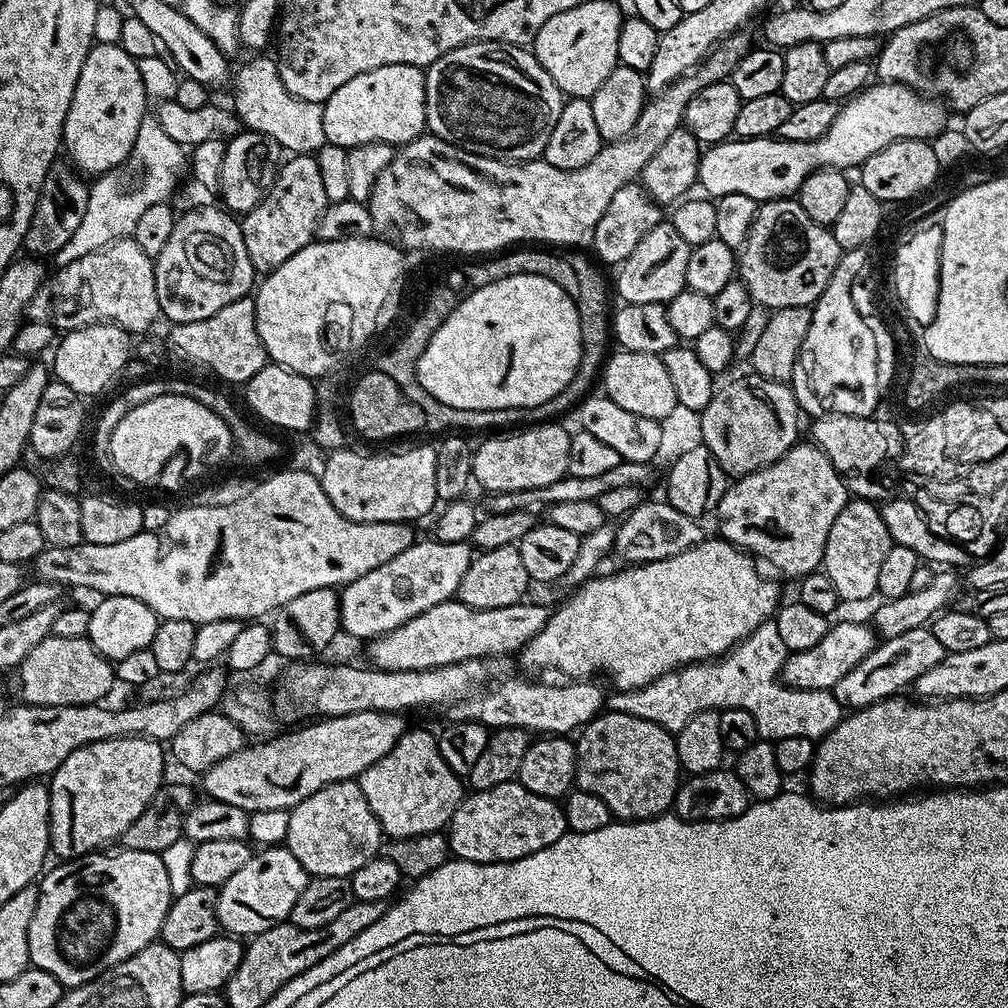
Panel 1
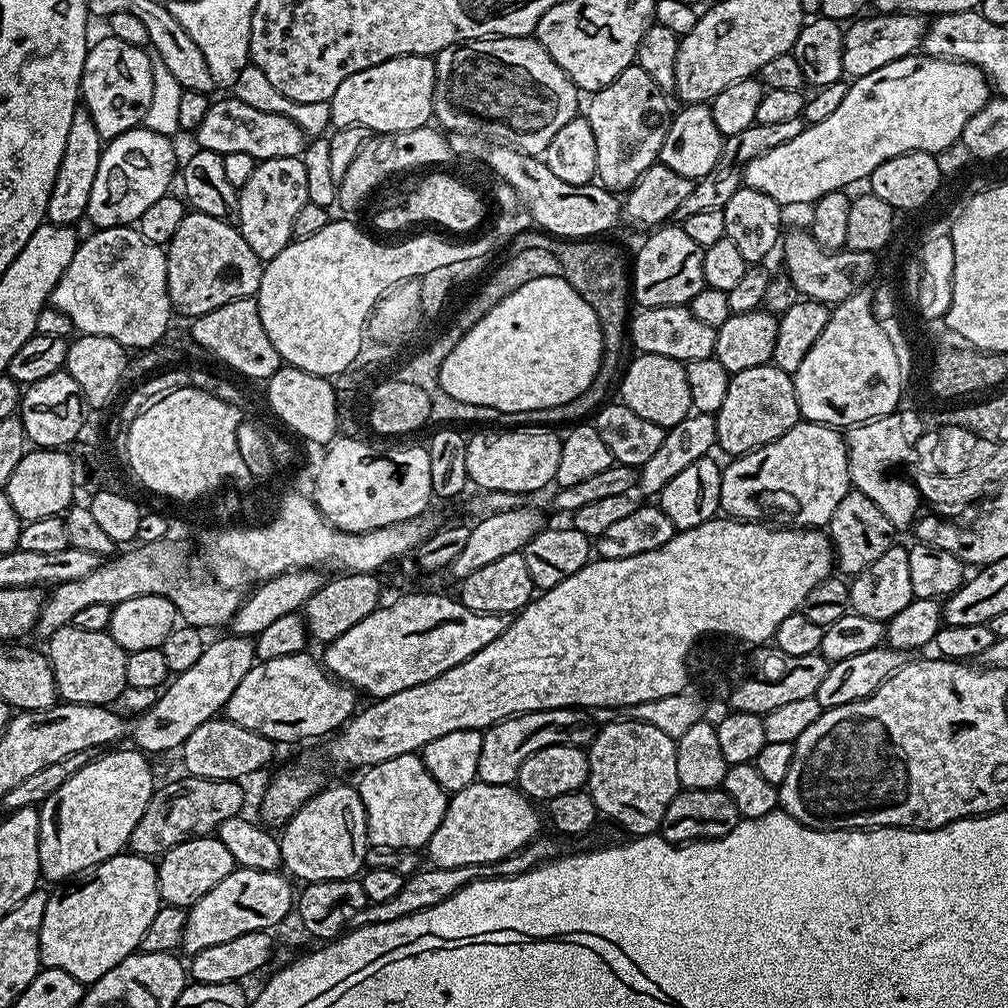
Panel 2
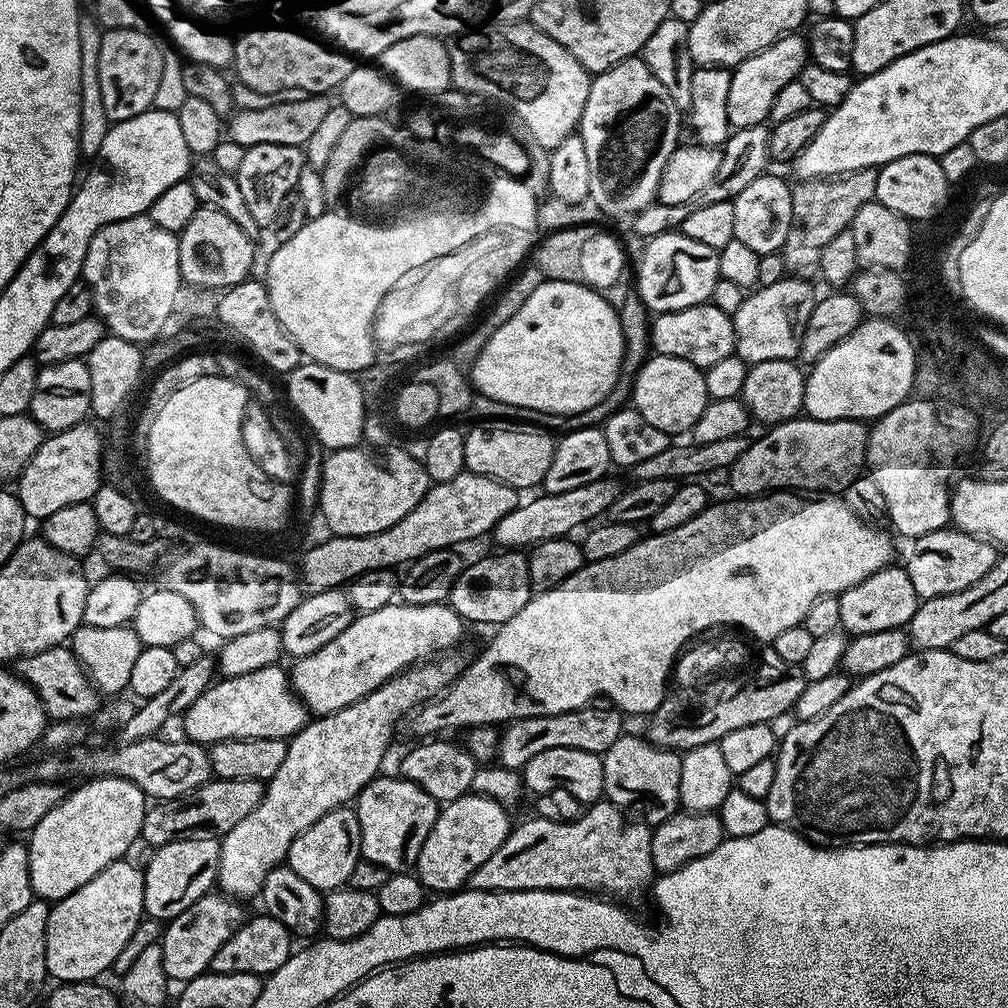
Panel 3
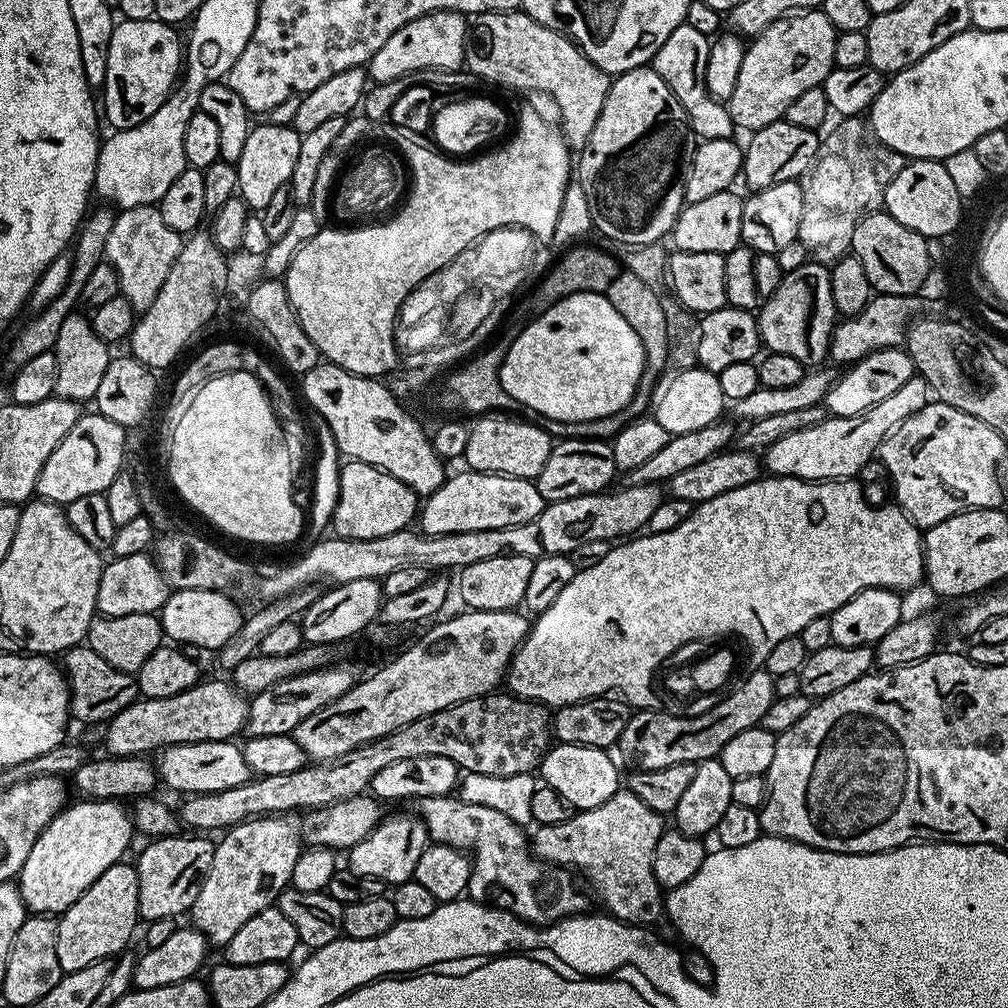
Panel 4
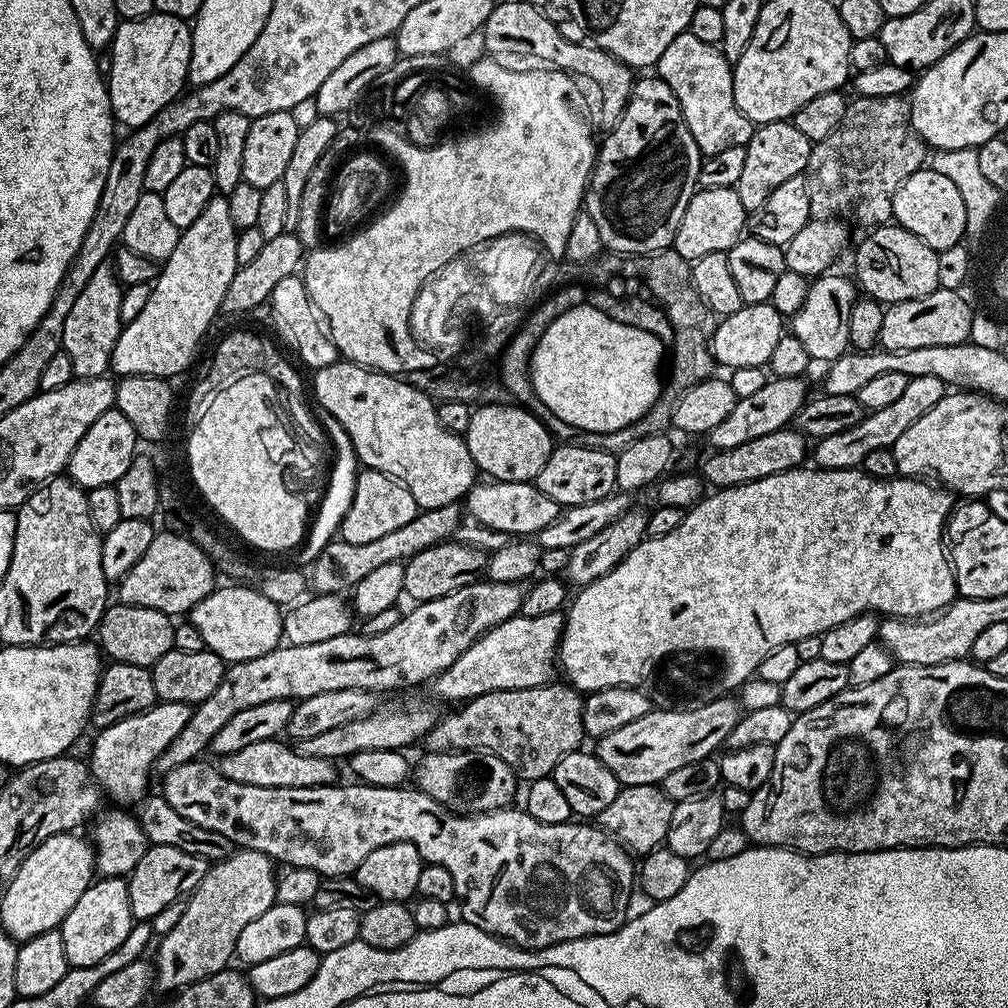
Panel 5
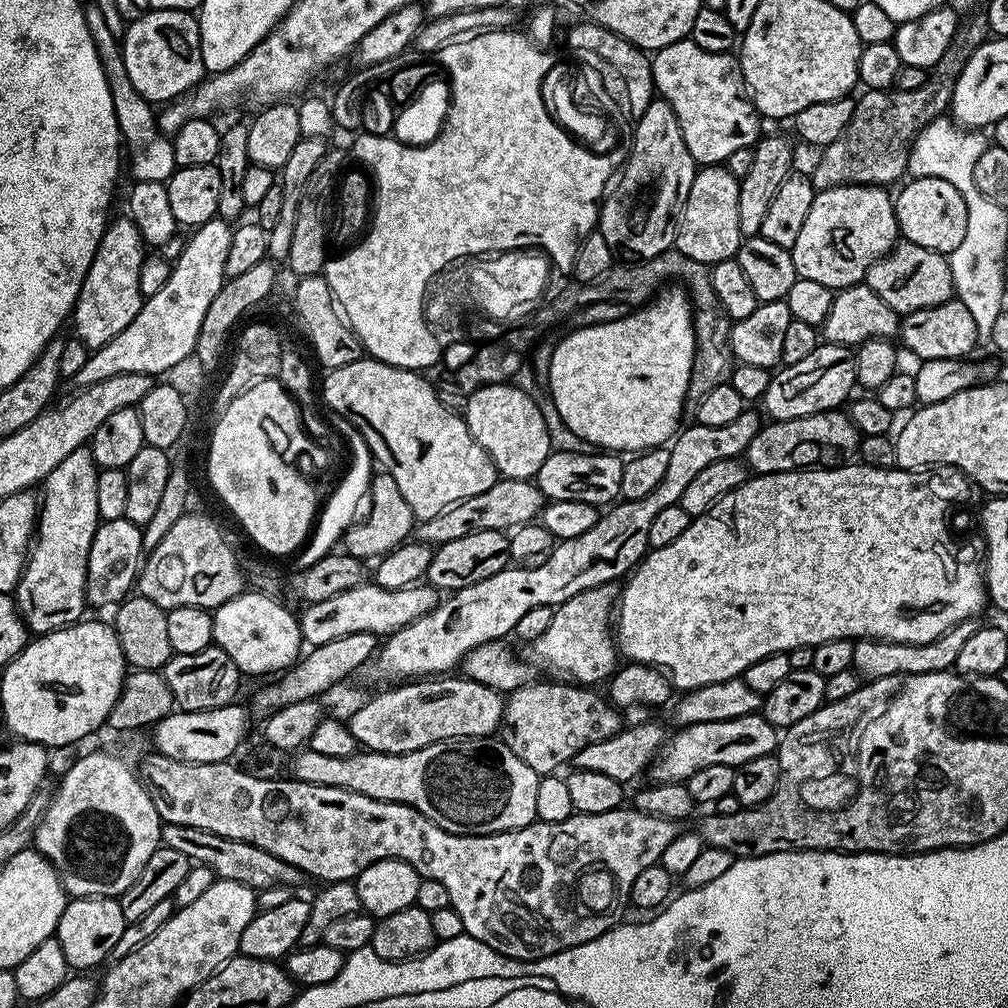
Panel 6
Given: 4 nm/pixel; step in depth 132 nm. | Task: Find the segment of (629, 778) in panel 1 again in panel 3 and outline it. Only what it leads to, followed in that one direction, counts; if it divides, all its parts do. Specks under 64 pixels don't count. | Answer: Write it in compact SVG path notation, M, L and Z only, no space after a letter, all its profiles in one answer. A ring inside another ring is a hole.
M620 736L610 750L602 754L604 762L604 796L617 806L645 804L649 825L661 824L681 807L679 782L681 781L681 753L668 748L657 748L644 736Z

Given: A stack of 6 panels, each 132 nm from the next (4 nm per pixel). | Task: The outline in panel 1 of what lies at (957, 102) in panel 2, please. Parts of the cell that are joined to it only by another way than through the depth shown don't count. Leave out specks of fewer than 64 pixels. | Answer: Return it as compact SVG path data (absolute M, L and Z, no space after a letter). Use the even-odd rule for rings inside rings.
M872 82L837 111L834 122L830 122L830 130L826 130L826 134L822 134L822 138L814 142L790 142L763 136L753 140L729 138L723 144L705 147L700 157L698 184L699 187L704 187L709 192L705 193L712 198L726 194L750 194L750 198L758 202L792 198L799 193L802 182L806 182L806 178L820 168L856 170L866 162L866 158L870 158L870 154L878 154L878 150L899 140L931 141L939 132L944 131L949 123L948 115L950 115L949 109L939 99L924 96L921 92L907 88L905 84Z

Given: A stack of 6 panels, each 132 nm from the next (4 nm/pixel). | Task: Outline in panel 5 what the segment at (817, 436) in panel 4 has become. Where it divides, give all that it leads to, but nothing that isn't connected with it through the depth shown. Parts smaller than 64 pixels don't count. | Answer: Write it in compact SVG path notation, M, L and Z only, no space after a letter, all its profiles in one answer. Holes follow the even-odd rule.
M930 374L909 376L906 382L906 391L898 397L891 406L882 406L882 410L868 412L858 426L850 426L850 430L842 430L842 434L830 434L826 438L815 441L810 456L814 459L815 467L838 470L839 468L860 468L866 454L874 450L891 448L903 432L910 430L914 422L922 414L926 414L946 394L946 385L938 378L930 378ZM816 448L816 449L815 449Z

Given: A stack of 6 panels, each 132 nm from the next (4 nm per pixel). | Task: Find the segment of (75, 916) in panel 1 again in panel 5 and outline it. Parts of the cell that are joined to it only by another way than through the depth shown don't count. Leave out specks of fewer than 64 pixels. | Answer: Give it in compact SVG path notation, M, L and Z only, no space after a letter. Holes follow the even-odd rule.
M122 876L93 879L92 885L85 890L82 898L78 898L78 902L74 902L74 910L66 914L59 927L69 965L77 968L102 962L106 954L114 954L114 950L122 946L126 934L130 934L133 923L127 879Z

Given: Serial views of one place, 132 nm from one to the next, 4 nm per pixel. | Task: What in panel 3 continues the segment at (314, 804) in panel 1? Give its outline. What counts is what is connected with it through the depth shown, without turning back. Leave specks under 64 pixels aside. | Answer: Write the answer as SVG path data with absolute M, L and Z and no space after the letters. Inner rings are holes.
M351 807L330 810L314 826L310 826L290 846L286 857L286 864L292 868L294 874L304 879L317 892L327 894L334 888L347 885L354 866L361 859L360 855L360 823L355 811Z

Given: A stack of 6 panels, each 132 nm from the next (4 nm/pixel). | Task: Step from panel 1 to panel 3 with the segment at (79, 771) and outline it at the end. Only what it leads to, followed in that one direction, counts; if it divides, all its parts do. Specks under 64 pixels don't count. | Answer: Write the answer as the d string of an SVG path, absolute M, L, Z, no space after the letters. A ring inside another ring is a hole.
M113 776L88 778L81 784L84 784L81 788L73 792L71 789L63 802L54 806L54 810L50 810L50 814L46 814L46 818L42 818L27 837L28 873L32 891L39 899L55 902L74 894L74 890L86 886L86 882L90 882L90 878L97 876L106 866L127 857L128 847L140 840L140 827L146 811L146 797L142 789L126 778Z

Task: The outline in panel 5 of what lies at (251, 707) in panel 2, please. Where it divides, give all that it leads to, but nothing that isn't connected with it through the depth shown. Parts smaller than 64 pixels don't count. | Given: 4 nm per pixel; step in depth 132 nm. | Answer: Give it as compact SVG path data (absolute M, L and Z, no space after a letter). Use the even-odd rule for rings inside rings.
M157 702L153 708L133 716L122 718L108 728L95 733L96 741L92 744L90 767L97 784L105 793L116 800L131 805L145 795L144 787L148 784L148 771L153 771L156 760L178 738L182 726L190 722L192 708L182 702Z

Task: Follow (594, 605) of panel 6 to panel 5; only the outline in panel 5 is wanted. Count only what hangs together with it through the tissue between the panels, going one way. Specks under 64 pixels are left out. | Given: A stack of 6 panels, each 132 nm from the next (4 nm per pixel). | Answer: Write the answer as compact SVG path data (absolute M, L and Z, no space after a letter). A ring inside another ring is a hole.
M563 611L542 614L539 618L510 617L482 634L452 665L435 677L436 692L444 700L463 702L494 690L537 688L553 679L552 664L557 663L560 635L564 633Z

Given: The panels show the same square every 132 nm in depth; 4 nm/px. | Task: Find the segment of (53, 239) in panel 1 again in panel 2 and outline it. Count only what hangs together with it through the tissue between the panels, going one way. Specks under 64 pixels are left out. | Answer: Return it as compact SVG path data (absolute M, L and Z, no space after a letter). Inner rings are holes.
M78 106L74 110L74 118L70 122L70 131L66 133L66 150L62 150L62 166L58 166L58 174L54 178L54 190L50 194L50 202L48 203L48 215L47 219L53 224L67 224L69 226L79 225L79 220L82 221L85 219L86 213L88 211L88 203L90 202L90 189L94 186L94 177L98 174L98 162L102 158L104 153L105 141L101 140L100 135L98 134L98 126L94 126L94 118L90 118L88 109L83 106Z

